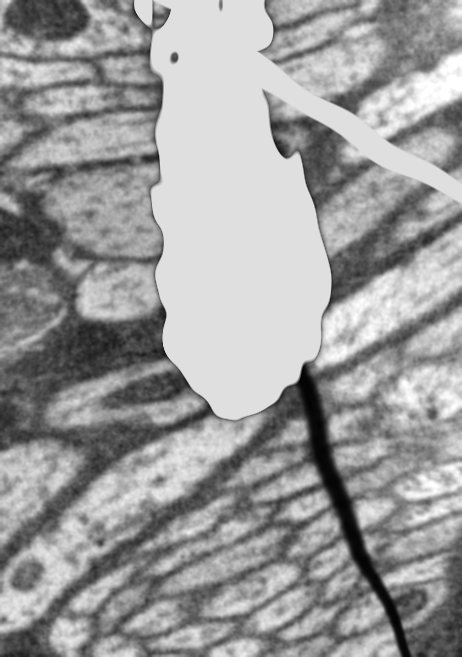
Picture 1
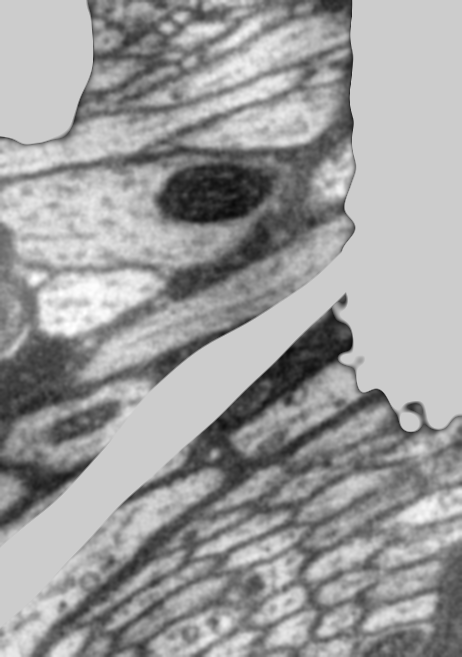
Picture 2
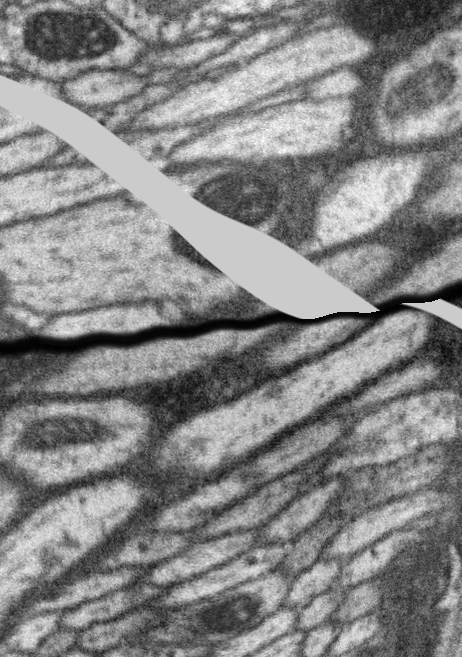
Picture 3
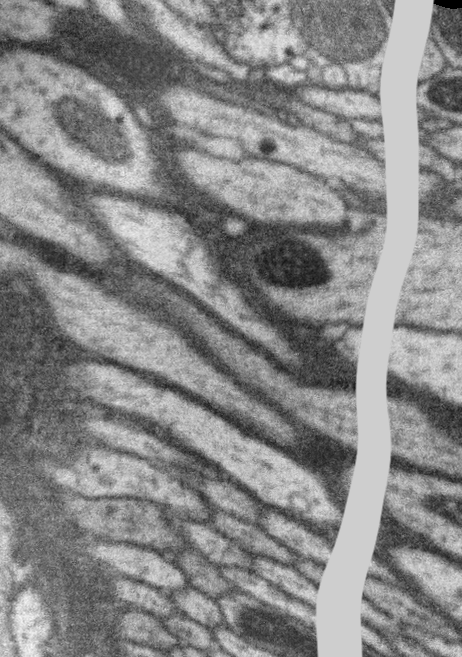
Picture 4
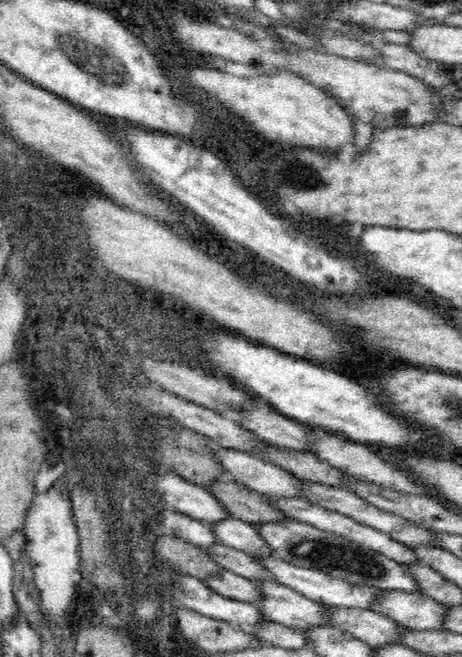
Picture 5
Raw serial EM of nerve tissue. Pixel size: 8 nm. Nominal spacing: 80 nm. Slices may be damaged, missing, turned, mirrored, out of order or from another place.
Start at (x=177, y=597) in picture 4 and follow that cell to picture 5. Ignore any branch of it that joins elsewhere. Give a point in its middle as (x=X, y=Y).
(x=231, y=532)

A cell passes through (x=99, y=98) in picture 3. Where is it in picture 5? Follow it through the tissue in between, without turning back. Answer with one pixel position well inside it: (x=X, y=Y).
(x=451, y=45)

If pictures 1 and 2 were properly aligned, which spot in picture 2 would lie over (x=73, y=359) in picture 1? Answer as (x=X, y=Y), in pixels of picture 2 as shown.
(x=49, y=380)

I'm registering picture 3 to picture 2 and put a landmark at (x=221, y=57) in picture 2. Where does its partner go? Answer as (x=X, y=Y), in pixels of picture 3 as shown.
(x=255, y=60)

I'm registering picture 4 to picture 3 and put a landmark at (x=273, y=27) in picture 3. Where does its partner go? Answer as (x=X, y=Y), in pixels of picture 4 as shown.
(x=242, y=79)

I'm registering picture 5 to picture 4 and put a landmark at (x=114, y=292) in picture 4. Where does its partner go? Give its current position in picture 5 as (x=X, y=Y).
(x=122, y=212)

